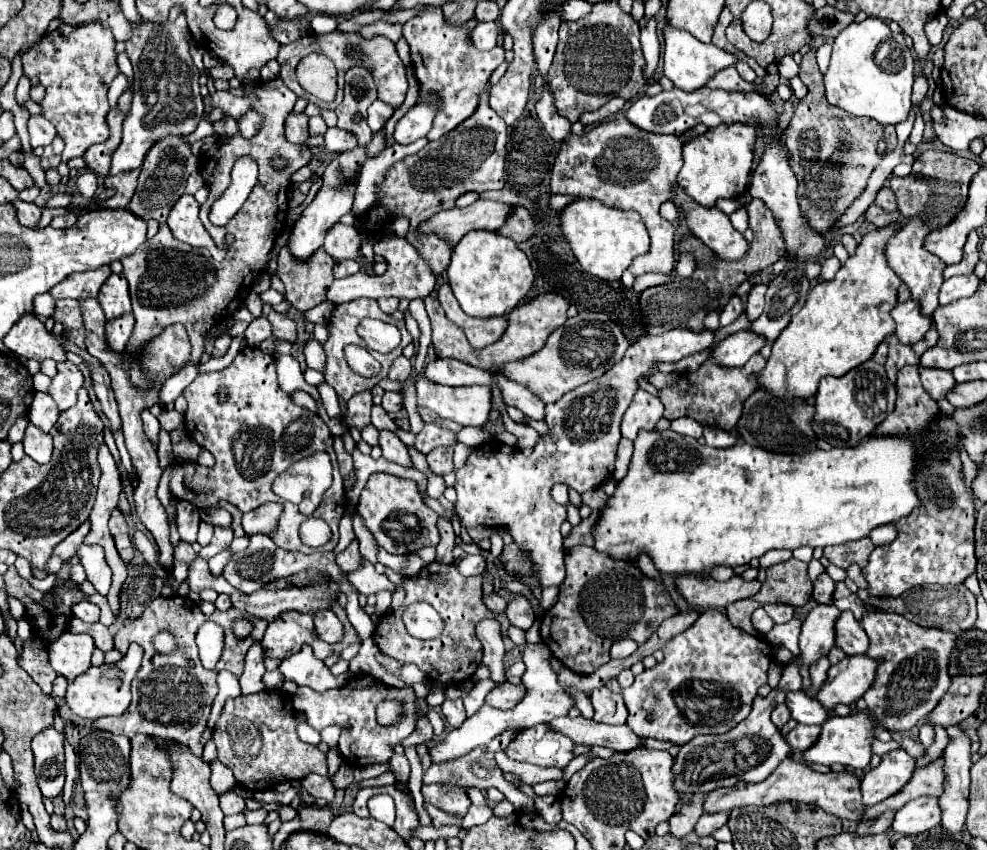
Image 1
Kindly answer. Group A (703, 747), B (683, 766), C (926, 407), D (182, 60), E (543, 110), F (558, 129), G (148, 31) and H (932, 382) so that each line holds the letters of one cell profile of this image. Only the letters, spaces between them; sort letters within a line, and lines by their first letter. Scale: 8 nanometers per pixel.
A B
C
D G
E F
H

